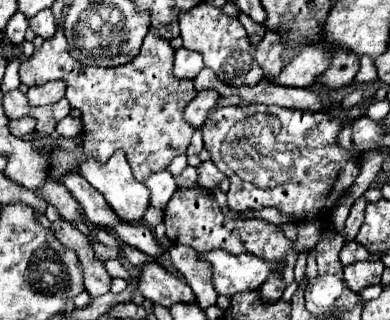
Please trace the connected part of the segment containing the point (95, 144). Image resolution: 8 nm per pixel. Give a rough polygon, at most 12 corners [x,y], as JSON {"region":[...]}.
{"region":[[154,32],[136,60],[84,66],[52,38],[20,80],[66,82],[82,112],[82,150],[124,150],[134,178],[190,146],[192,80]]}

